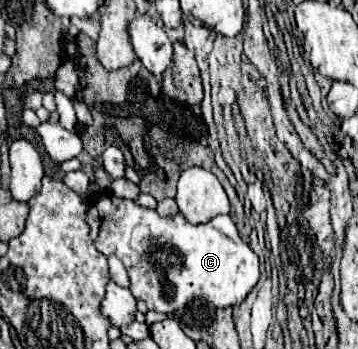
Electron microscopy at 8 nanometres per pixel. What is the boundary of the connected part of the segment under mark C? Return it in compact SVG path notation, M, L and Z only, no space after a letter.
M104 195L90 205L88 223L96 249L106 257L116 255L122 259L132 283L132 295L142 299L148 309L156 313L174 313L192 299L206 299L214 303L214 307L238 307L260 279L258 255L240 239L230 215L218 215L204 225L190 225L180 213L174 217L158 217L156 211L138 207L130 199Z

